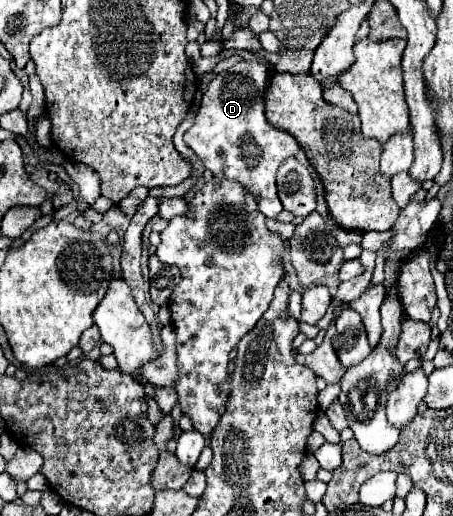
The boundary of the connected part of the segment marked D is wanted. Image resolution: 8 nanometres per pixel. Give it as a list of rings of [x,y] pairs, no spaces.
[[[240,61],[228,71],[218,73],[204,91],[196,121],[184,133],[184,141],[202,159],[206,169],[240,181],[256,197],[258,209],[266,217],[276,219],[284,211],[276,195],[276,171],[286,157],[296,155],[300,145],[288,131],[276,129],[264,117],[268,75],[270,69],[256,61]]]

